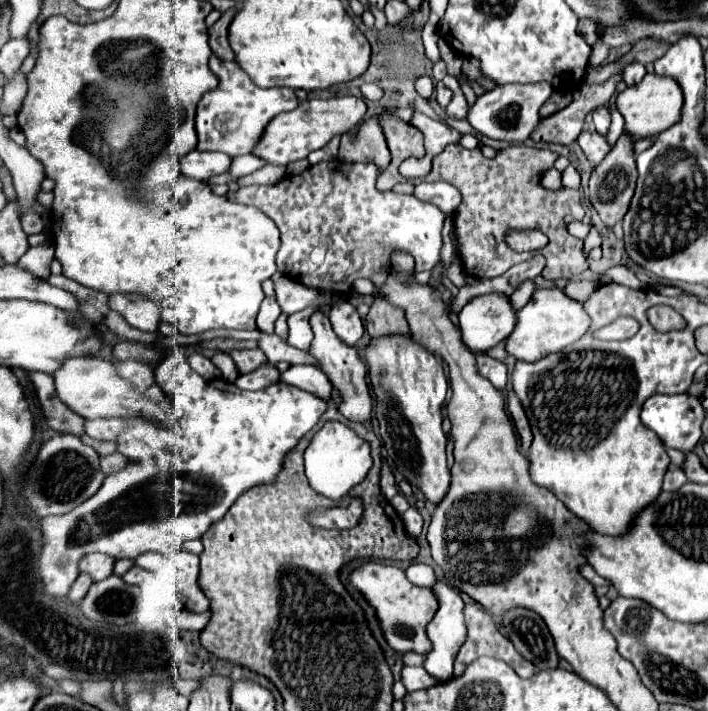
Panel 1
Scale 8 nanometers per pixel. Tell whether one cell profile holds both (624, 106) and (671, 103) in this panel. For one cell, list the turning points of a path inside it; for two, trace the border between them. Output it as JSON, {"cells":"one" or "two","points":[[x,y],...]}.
{"cells":"one","points":[[632,97]]}

